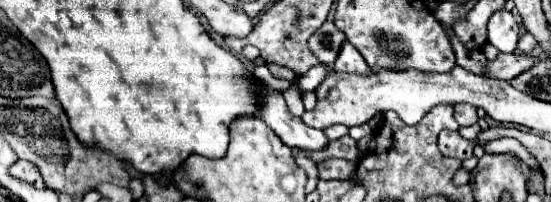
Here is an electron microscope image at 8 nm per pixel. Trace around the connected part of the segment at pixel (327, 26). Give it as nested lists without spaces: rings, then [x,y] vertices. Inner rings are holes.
[[[326,21],[308,41],[312,53],[324,63],[324,65],[332,65],[340,53],[340,45],[346,41],[344,33],[340,29],[336,29],[336,25],[332,21]]]

